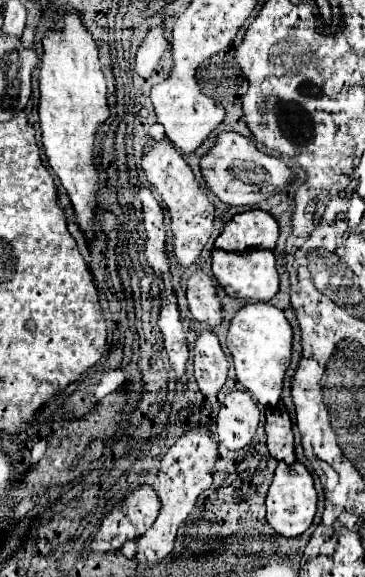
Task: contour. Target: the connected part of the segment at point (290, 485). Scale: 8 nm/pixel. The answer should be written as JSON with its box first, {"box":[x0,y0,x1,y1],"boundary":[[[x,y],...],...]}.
{"box":[266,462,318,538],"boundary":[[[278,462],[272,486],[270,486],[268,496],[266,496],[266,508],[268,508],[266,520],[268,520],[268,524],[280,536],[296,538],[310,528],[310,524],[316,516],[316,504],[318,504],[318,496],[316,496],[314,480],[312,480],[312,474],[306,470],[306,466],[300,462],[294,462],[294,464]]]}

